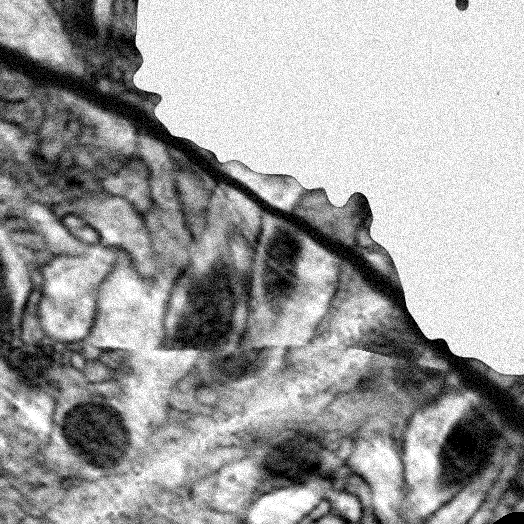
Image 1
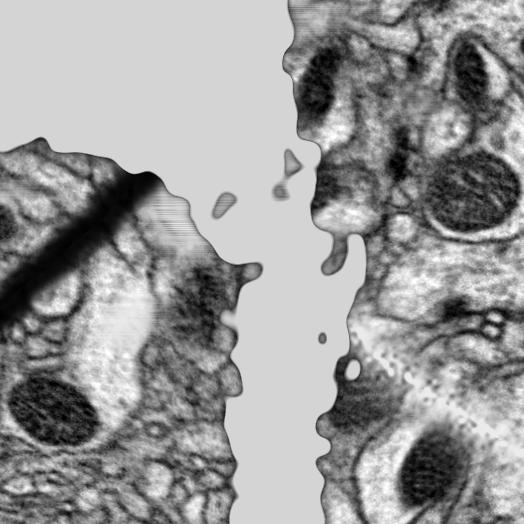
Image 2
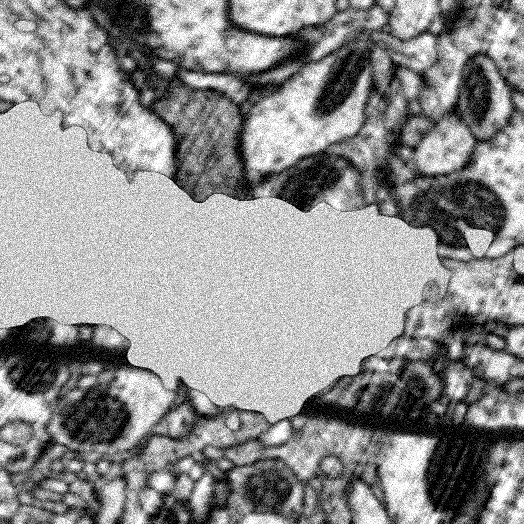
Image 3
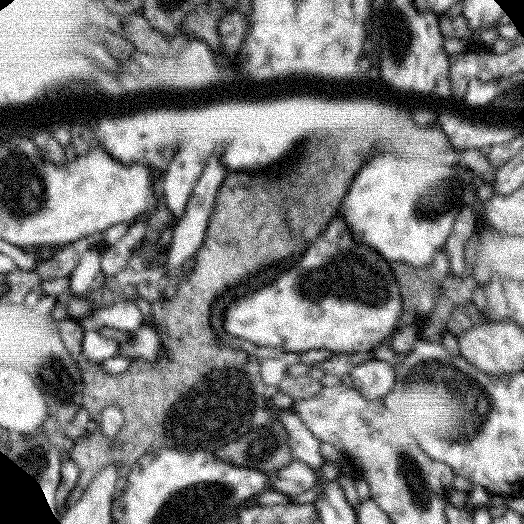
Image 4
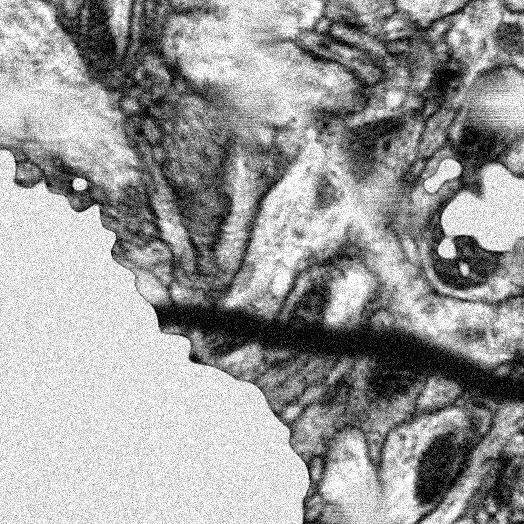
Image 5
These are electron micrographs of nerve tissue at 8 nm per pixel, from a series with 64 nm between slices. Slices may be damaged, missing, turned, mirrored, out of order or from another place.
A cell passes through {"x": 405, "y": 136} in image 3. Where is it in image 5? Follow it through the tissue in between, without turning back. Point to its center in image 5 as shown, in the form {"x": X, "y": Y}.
{"x": 435, "y": 133}

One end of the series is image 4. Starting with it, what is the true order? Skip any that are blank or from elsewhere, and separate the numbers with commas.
4, 3, 2, 1, 5

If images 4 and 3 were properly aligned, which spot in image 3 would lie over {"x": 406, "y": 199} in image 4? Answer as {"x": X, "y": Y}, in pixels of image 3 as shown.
{"x": 317, "y": 102}

